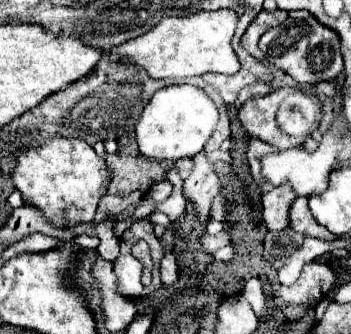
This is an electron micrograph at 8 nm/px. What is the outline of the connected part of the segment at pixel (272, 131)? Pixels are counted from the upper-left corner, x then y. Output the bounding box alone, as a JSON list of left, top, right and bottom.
[238,88,304,150]

